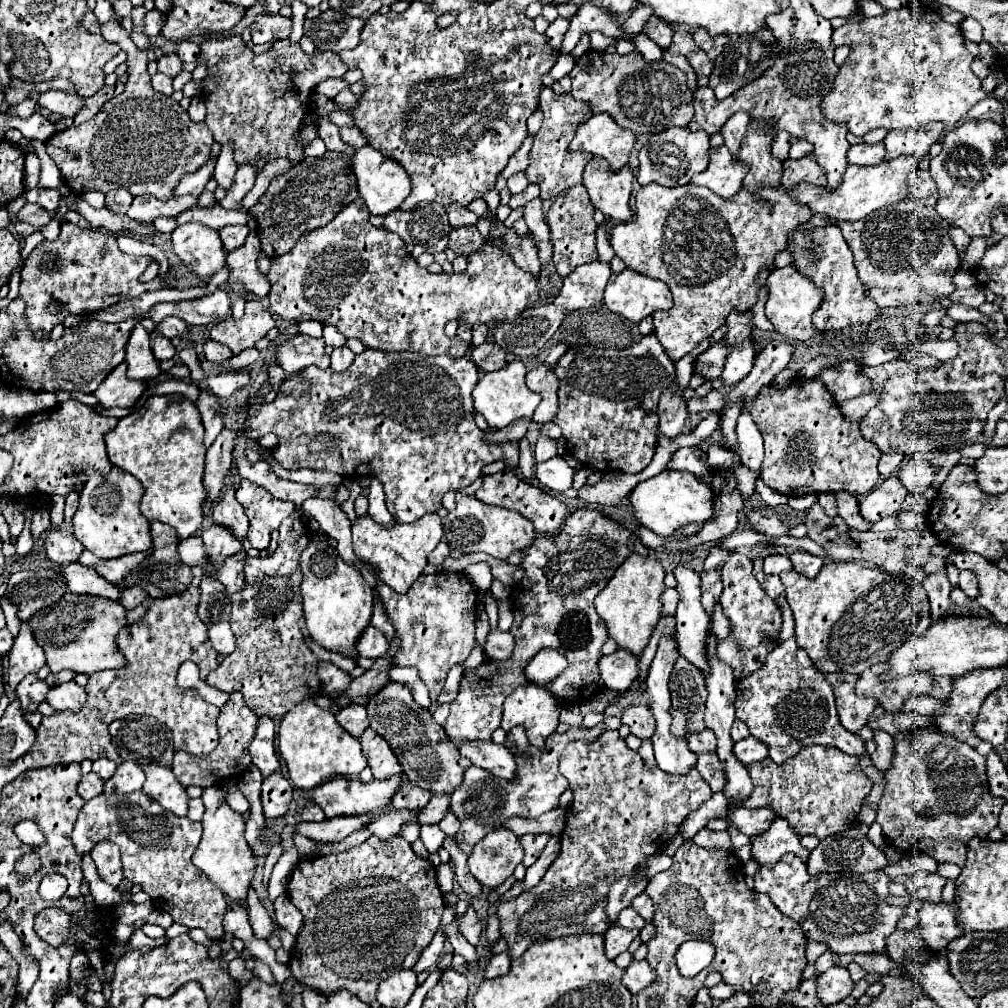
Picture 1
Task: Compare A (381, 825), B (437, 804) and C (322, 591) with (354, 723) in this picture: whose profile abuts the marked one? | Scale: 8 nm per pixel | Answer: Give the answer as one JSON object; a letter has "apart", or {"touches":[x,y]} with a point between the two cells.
{"A":"apart","B":"apart","C":"apart"}

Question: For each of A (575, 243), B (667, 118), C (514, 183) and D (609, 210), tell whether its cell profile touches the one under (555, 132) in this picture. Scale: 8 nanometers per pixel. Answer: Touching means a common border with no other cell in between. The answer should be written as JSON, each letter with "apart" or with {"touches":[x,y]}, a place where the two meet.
{"A":{"touches":[567,189]},"B":{"touches":[582,101]},"C":{"touches":[525,176]},"D":{"touches":[583,169]}}

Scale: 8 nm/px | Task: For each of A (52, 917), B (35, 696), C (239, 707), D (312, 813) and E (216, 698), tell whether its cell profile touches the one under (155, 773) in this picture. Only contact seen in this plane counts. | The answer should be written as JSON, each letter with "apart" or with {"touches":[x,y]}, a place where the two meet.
{"A":"apart","B":"apart","C":{"touches":[176,777]},"D":"apart","E":"apart"}

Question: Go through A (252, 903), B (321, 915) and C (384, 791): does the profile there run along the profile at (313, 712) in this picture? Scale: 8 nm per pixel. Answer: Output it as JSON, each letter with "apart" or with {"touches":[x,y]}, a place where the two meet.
{"A":"apart","B":"apart","C":{"touches":[330,778]}}

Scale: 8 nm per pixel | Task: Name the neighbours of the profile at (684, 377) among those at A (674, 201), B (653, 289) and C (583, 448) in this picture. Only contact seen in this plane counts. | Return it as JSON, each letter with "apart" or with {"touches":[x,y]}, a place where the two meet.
{"A":{"touches":[692,349]},"B":"apart","C":{"touches":[675,373]}}

